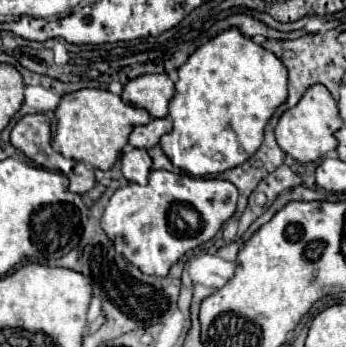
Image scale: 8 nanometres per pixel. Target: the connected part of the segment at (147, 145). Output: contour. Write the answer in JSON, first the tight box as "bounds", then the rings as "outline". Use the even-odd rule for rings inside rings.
{"bounds":[130,117,172,149],"outline":[[[164,117],[164,119],[152,119],[148,125],[136,127],[130,133],[130,145],[136,149],[152,149],[158,145],[160,137],[164,133],[172,131],[172,119]]]}

